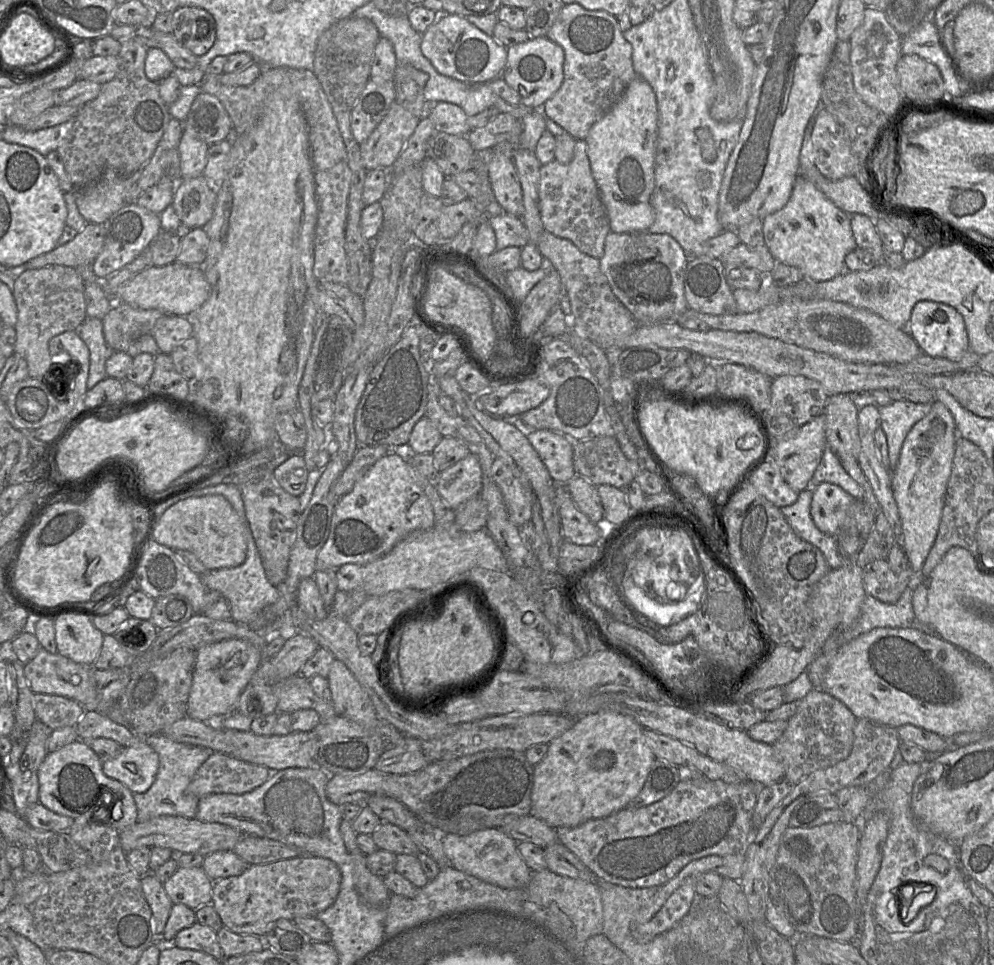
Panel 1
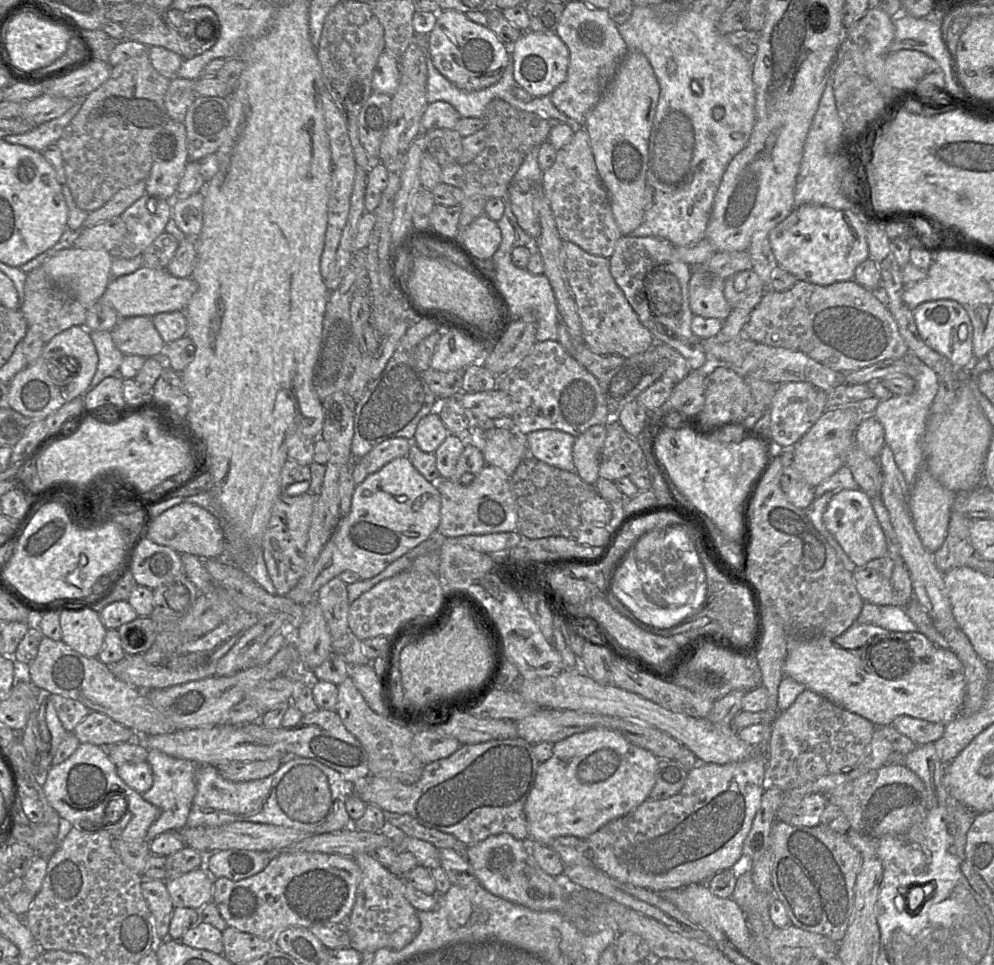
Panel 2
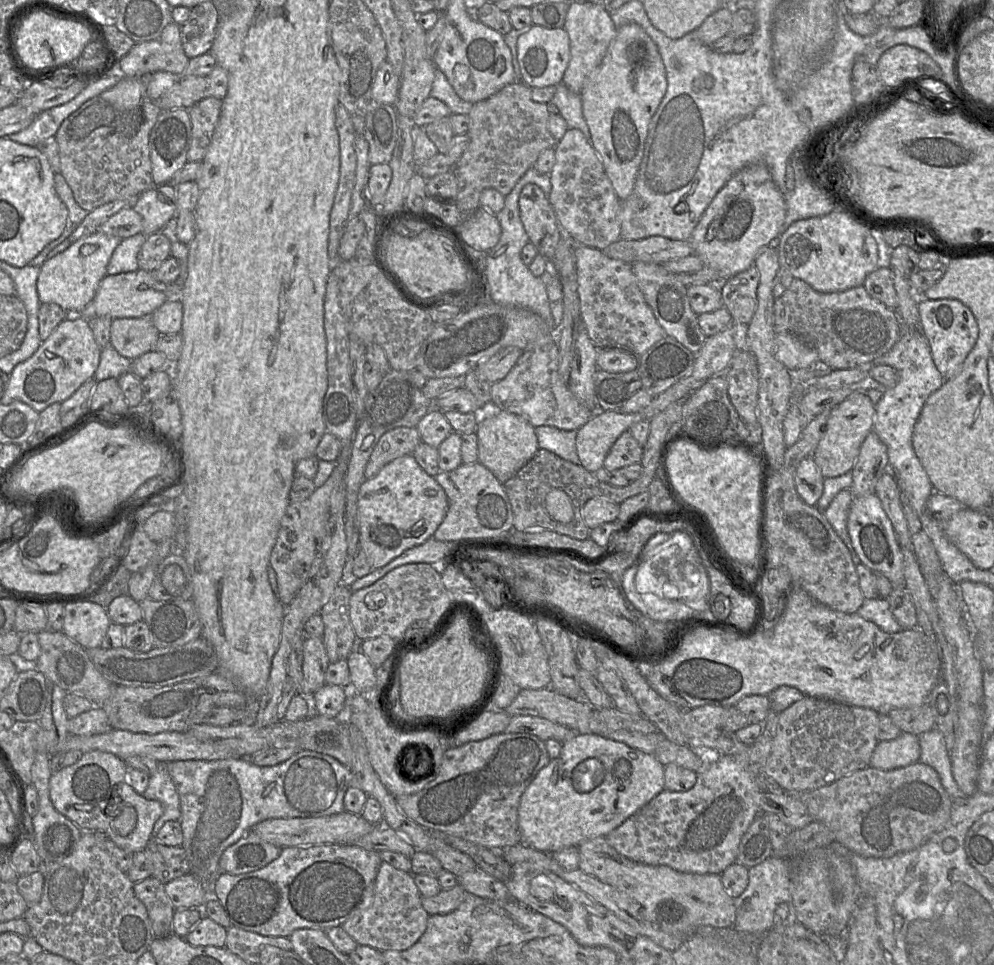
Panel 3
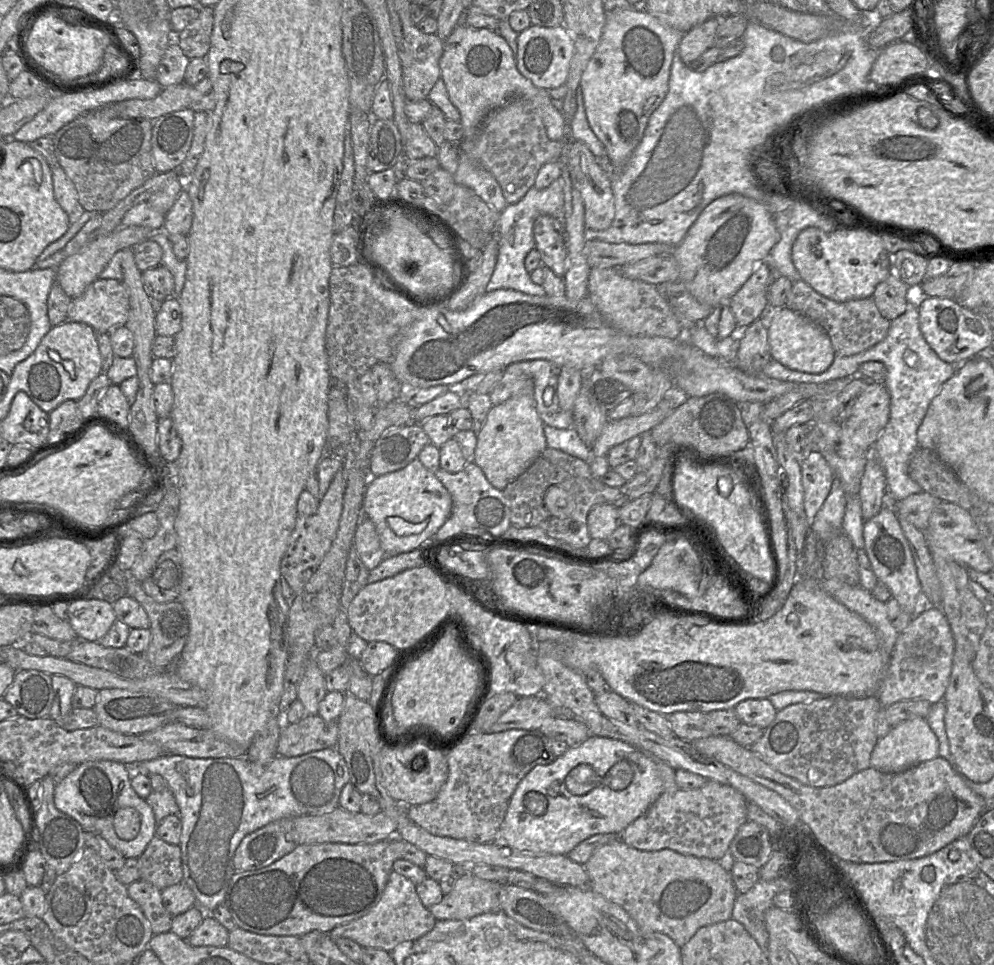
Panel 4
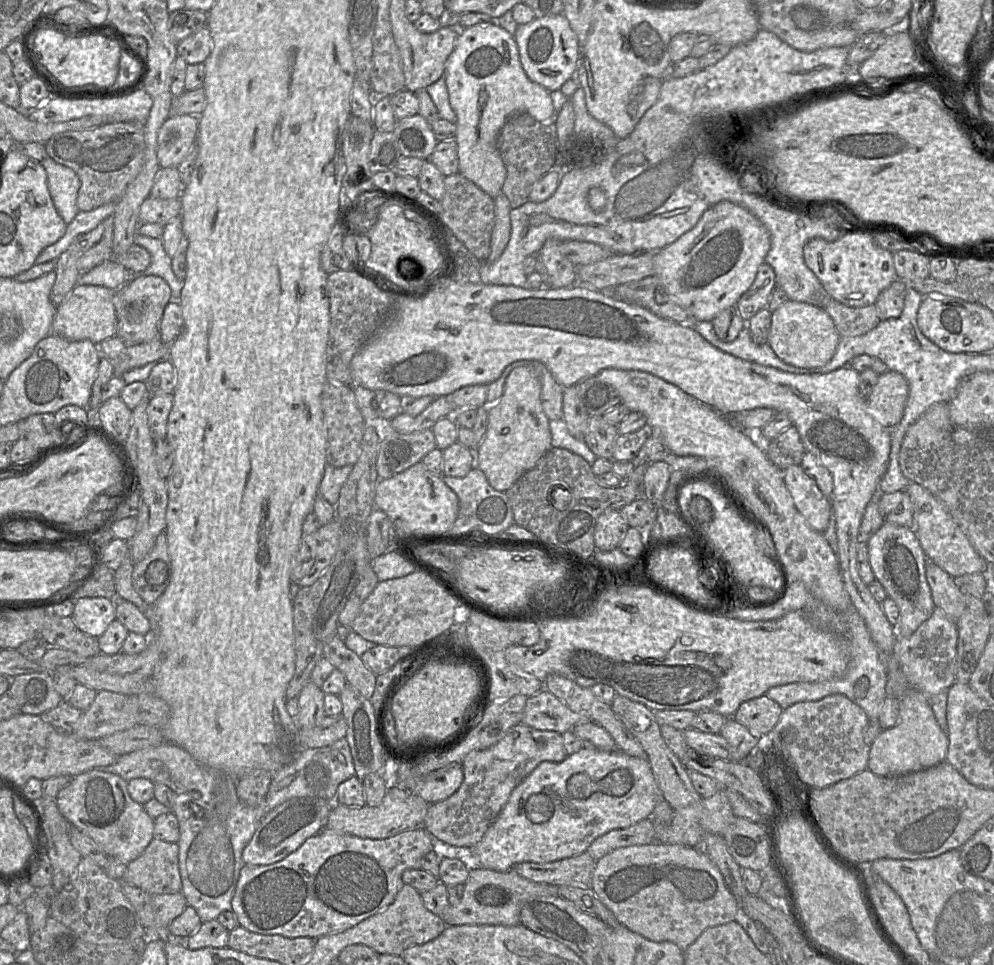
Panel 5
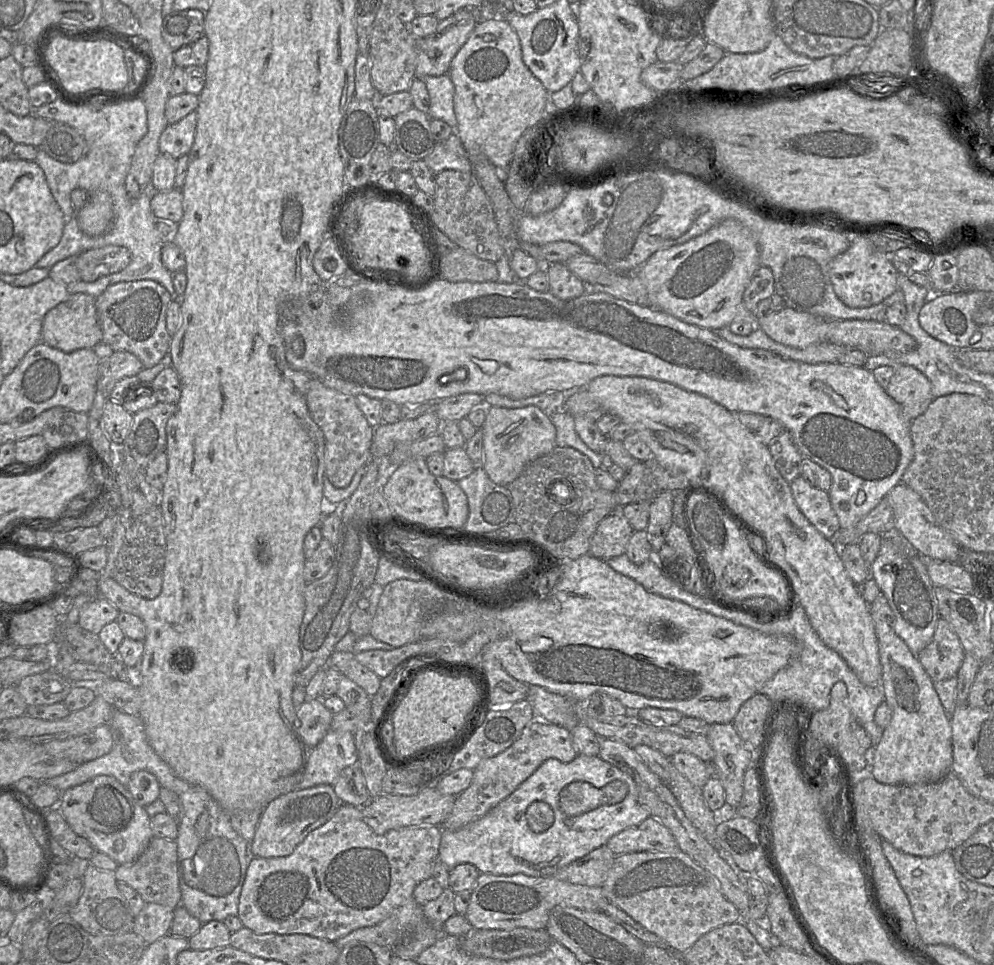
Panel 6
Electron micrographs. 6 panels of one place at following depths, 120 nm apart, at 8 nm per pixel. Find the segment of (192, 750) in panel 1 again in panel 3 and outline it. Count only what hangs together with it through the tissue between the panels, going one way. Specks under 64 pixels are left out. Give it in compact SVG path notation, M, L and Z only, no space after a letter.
M158 762L157 770L149 776L148 787L142 794L147 800L159 801L164 812L155 822L152 830L154 838L167 821L179 821L181 816L180 800L175 785L167 771L167 762Z

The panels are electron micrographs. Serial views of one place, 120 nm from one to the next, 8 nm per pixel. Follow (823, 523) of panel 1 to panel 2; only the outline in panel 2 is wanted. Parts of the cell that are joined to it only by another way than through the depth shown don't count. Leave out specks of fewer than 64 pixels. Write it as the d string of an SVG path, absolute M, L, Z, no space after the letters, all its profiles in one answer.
M860 488L839 490L828 503L823 521L857 568L888 552L886 537L873 509L872 498Z

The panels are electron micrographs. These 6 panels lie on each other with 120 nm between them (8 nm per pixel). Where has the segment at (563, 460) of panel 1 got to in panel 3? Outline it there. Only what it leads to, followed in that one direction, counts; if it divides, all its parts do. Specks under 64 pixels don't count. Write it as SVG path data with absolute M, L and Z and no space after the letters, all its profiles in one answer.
M552 426L535 428L539 449L548 450L560 458L580 465L576 450L577 430L561 430Z

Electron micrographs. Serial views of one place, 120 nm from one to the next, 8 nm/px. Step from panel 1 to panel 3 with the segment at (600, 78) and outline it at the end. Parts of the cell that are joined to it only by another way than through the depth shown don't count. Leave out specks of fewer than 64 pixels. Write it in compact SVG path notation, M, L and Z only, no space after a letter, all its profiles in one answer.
M570 2L563 28L570 39L570 61L562 83L571 92L581 94L585 81L599 67L609 46L615 39L617 29L601 2Z

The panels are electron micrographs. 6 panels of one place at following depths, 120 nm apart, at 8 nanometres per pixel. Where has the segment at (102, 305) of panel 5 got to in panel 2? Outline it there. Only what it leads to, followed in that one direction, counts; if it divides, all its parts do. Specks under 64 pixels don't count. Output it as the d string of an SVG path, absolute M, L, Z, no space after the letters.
M141 266L135 272L121 277L111 278L101 301L112 307L120 318L147 316L159 313L185 311L197 284L192 278L179 278L171 275L166 269L152 269Z

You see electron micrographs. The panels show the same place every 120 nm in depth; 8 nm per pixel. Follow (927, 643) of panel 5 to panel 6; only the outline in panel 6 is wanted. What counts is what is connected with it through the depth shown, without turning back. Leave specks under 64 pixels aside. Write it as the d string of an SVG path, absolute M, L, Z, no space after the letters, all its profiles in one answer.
M940 617L931 642L917 655L917 659L936 683L955 677L964 655L958 636L948 622Z

